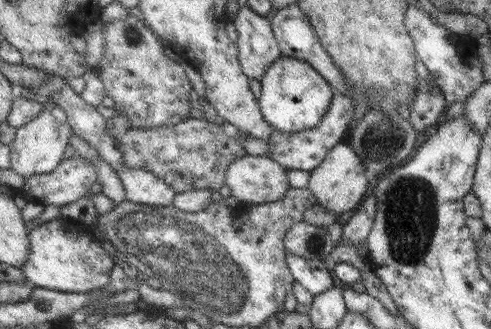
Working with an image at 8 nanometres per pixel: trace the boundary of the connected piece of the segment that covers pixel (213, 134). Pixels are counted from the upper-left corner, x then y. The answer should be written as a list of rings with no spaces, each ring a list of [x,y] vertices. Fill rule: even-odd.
[[[188,117],[173,125],[130,127],[122,136],[115,137],[115,145],[120,151],[123,166],[155,174],[176,193],[192,189],[217,191],[224,185],[228,165],[245,155],[243,146],[224,134],[221,125],[210,123],[205,118]]]

